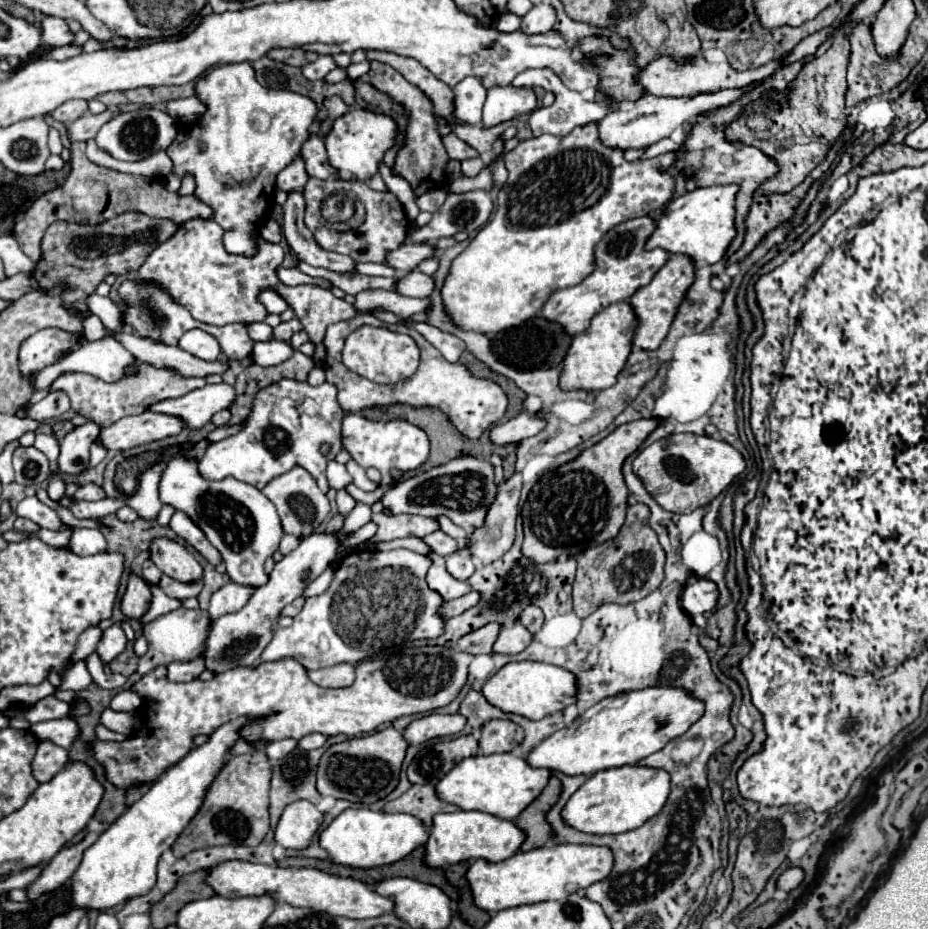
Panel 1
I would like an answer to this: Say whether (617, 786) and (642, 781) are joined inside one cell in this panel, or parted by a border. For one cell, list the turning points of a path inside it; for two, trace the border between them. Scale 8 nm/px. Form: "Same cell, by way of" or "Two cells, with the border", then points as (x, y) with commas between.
Same cell, by way of (630, 788)

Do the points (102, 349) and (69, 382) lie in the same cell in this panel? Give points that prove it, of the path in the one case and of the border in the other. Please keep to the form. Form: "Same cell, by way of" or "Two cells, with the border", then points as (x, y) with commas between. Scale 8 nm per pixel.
Two cells, with the border (50, 386), (61, 374), (63, 374), (63, 372), (70, 371), (89, 373), (90, 375), (98, 377), (98, 379), (103, 379), (104, 381), (109, 382)

